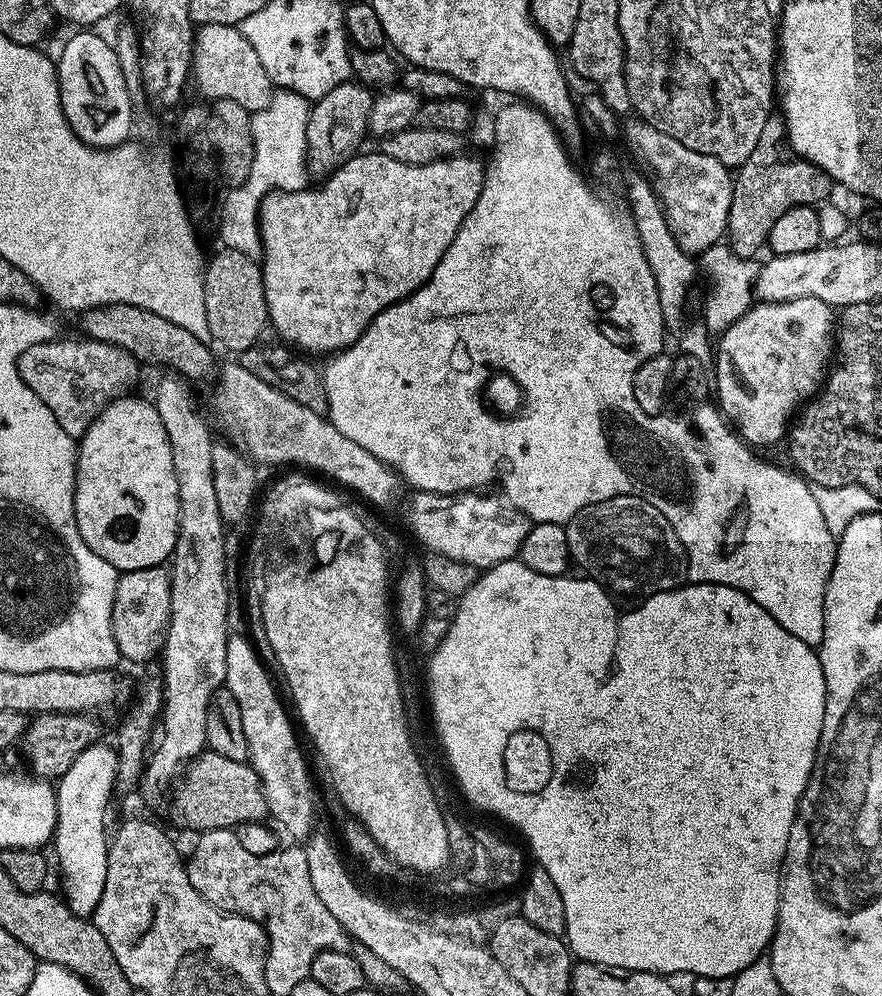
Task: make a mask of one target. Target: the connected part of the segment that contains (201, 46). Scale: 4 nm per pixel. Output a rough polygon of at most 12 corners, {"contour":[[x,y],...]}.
{"contour":[[230,24],[194,32],[194,84],[212,102],[247,112],[274,85]]}

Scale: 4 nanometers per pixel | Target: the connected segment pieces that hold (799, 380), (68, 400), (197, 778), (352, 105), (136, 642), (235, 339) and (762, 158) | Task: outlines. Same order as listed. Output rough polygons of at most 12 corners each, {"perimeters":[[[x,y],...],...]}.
{"perimeters":[[[757,303],[718,337],[714,396],[749,446],[781,443],[819,393],[834,312],[812,304],[812,356],[792,328],[752,324]],[[87,338],[26,349],[18,374],[82,437],[142,365]],[[207,750],[171,793],[196,834],[263,821],[252,765]],[[349,80],[311,105],[308,173],[327,179],[368,132],[375,95]],[[164,566],[125,572],[112,603],[125,661],[157,655],[172,616]],[[221,247],[204,270],[215,343],[239,354],[269,327],[260,264]],[[783,115],[735,169],[726,243],[752,258],[834,181],[788,145]]]}

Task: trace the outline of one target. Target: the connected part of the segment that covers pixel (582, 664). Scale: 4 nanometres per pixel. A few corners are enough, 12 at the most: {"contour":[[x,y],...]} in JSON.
{"contour":[[477,575],[426,696],[577,961],[734,977],[826,706],[734,596]]}

